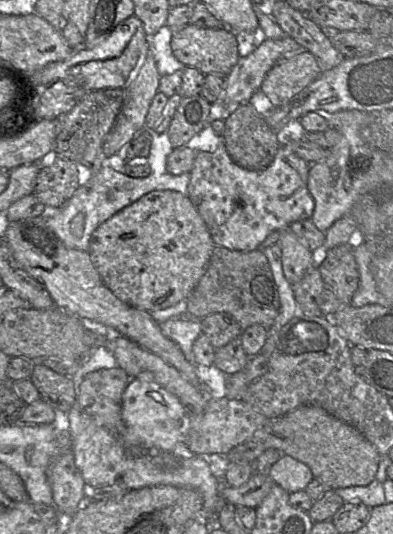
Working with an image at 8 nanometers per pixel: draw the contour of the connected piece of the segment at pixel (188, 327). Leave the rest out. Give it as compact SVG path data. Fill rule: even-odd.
M173 318L159 323L162 333L174 341L185 358L194 365L196 363L192 350L193 342L202 334L201 324L198 320L200 319Z

